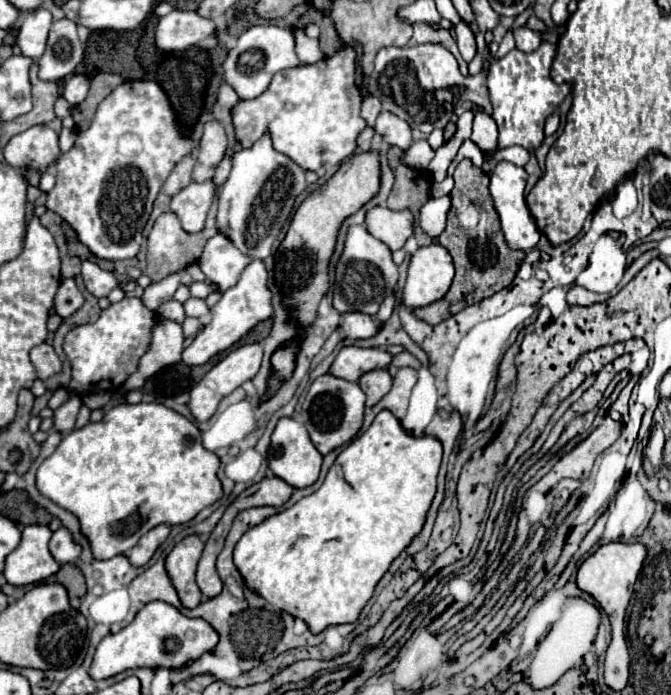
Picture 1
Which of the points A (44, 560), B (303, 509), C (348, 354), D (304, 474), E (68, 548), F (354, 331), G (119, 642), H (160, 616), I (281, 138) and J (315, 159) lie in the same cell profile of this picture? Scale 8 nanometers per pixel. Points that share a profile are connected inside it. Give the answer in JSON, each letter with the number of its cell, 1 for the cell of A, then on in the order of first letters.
{"A":1,"B":2,"C":3,"D":4,"E":5,"F":6,"G":7,"H":7,"I":8,"J":8}

